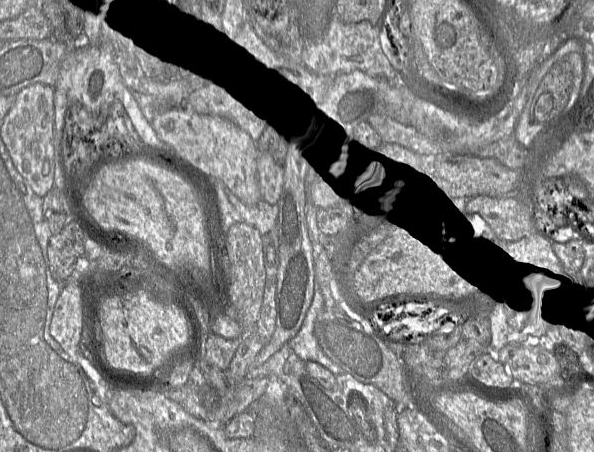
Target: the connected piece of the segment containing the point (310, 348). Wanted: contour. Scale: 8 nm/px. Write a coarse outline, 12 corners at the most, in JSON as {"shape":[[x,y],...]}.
{"shape":[[315,282],[312,304],[288,345],[303,361],[317,362],[333,374],[343,369],[324,353],[314,334],[323,310]]}

